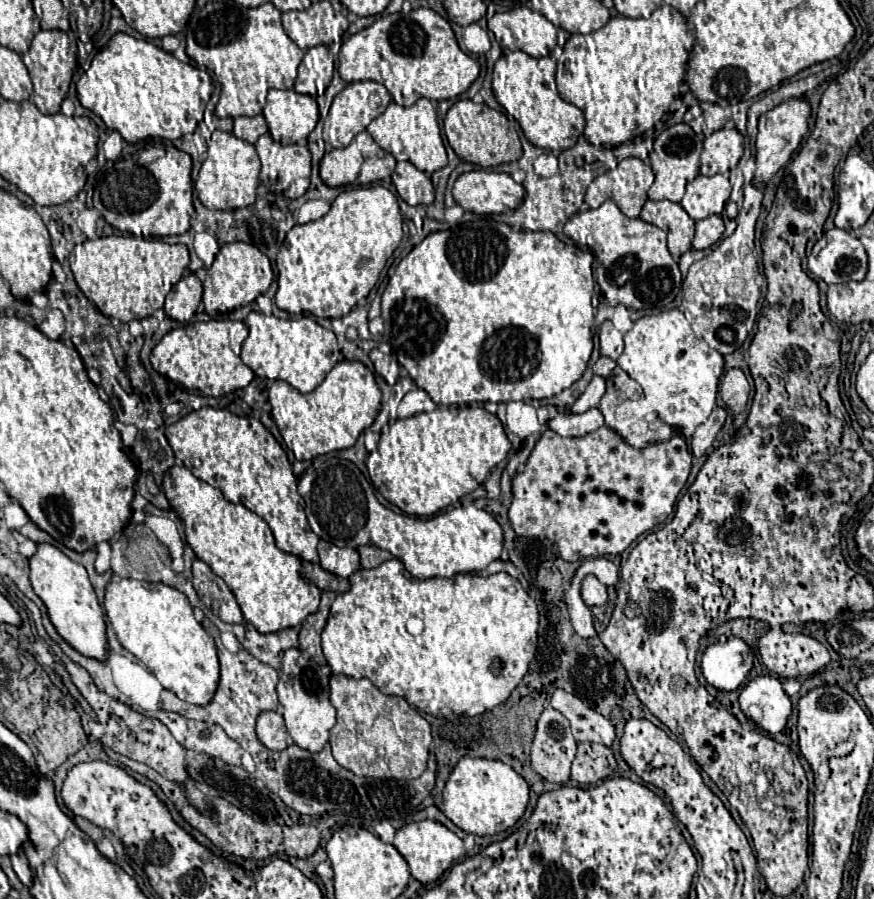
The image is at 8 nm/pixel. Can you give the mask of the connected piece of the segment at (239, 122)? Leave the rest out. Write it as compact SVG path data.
M259 114L259 116L253 116L253 118L247 118L247 116L239 116L235 118L235 128L233 128L233 134L249 144L255 144L259 136L263 136L267 132L267 122L265 118Z

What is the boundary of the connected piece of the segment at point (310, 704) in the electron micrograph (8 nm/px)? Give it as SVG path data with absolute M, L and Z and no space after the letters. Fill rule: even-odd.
M287 650L283 656L281 678L277 684L281 714L287 724L291 740L309 752L321 752L329 742L329 732L335 726L337 714L329 700L329 674L325 674L315 662L305 660L301 650Z

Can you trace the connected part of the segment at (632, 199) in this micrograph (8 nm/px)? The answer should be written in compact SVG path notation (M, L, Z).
M625 158L617 168L597 176L585 192L589 208L599 208L607 198L613 200L629 218L639 218L647 202L647 190L655 179L653 170L639 158Z

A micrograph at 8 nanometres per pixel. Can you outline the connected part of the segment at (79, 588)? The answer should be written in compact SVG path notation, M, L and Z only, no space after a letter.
M37 544L37 552L33 558L29 558L31 564L31 586L35 594L43 600L47 606L49 620L57 628L57 632L65 638L65 642L77 650L79 654L105 662L109 644L107 644L107 626L105 626L105 614L97 602L95 590L89 584L87 570L69 560L59 548L51 544Z

